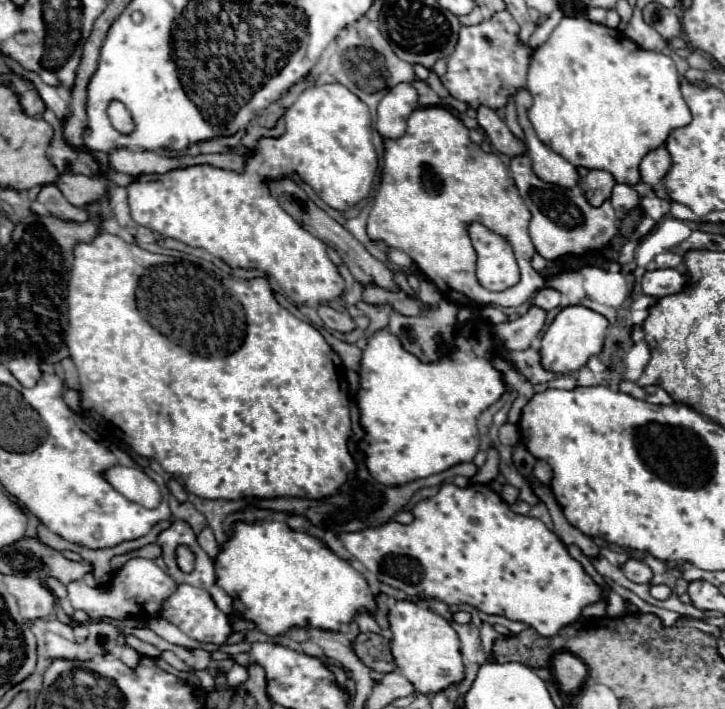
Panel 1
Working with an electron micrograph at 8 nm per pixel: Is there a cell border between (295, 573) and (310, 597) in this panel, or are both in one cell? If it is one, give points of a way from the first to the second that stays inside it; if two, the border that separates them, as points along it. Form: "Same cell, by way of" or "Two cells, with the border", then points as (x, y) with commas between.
Same cell, by way of (305, 594)

